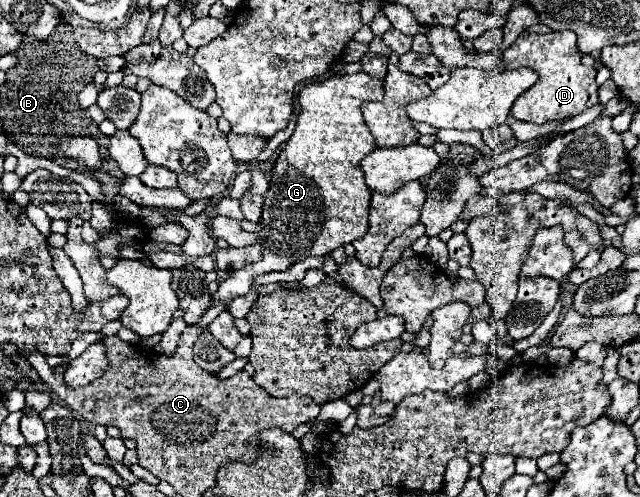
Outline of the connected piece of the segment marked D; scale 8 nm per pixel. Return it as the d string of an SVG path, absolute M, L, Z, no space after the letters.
M572 30L550 32L550 34L532 34L522 32L518 40L502 52L502 62L506 68L528 66L538 72L538 82L530 92L524 92L512 106L512 114L518 120L544 124L548 120L562 120L568 116L576 116L586 108L598 102L598 84L596 84L596 68L586 68L580 62L580 50L576 46L576 34Z

